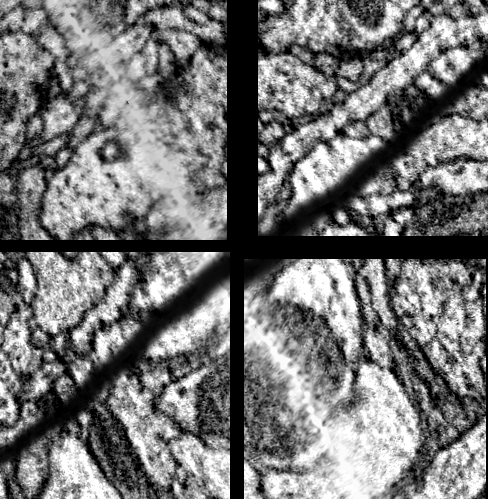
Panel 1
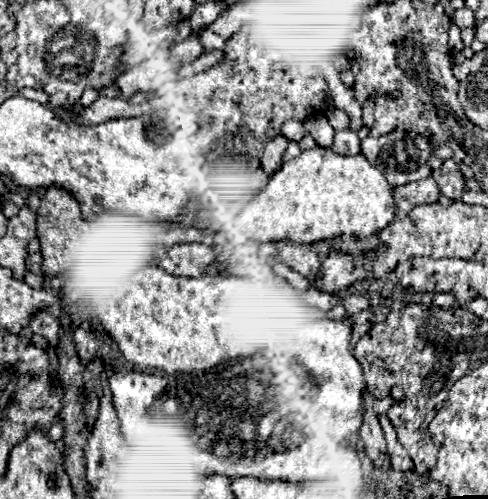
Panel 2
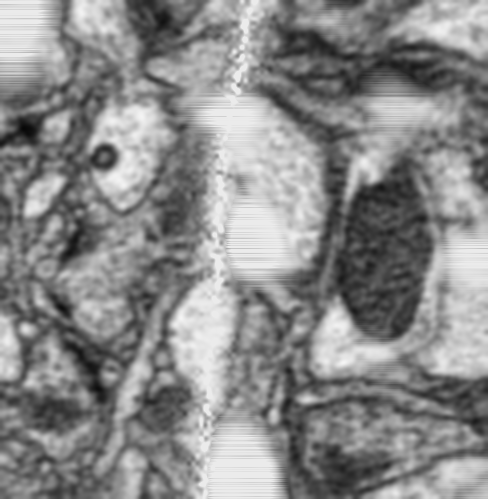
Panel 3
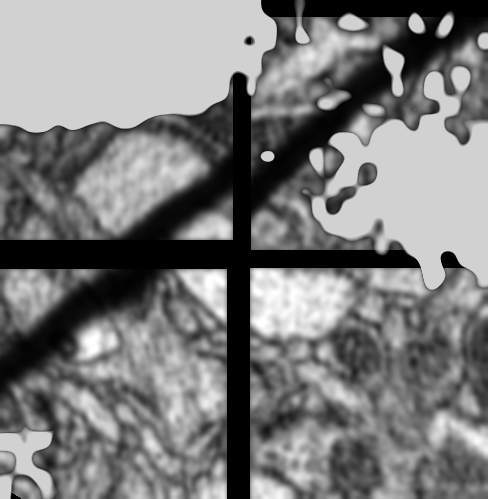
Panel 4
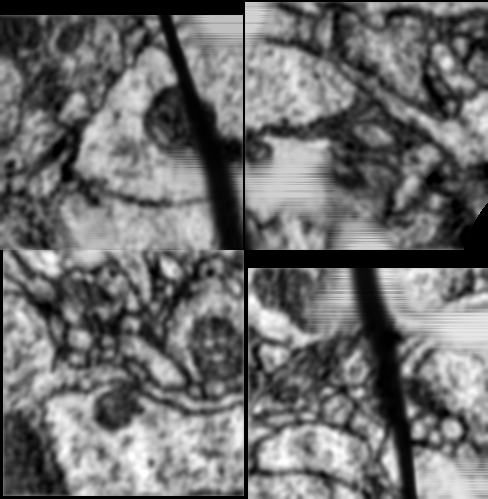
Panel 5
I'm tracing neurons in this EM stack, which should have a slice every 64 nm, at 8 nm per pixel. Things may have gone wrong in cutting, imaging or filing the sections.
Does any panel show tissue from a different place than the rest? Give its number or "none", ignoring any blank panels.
none

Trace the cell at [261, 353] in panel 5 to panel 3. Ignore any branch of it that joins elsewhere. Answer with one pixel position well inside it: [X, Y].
[155, 488]

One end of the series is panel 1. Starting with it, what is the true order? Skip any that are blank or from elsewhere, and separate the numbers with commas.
1, 3, 4, 2, 5

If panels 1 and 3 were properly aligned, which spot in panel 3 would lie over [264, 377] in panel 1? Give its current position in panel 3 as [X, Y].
[366, 247]

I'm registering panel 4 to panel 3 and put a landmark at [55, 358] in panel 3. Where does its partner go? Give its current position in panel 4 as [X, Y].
[276, 446]

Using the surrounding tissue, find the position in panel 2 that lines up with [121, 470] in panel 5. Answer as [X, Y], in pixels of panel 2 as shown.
[141, 186]

